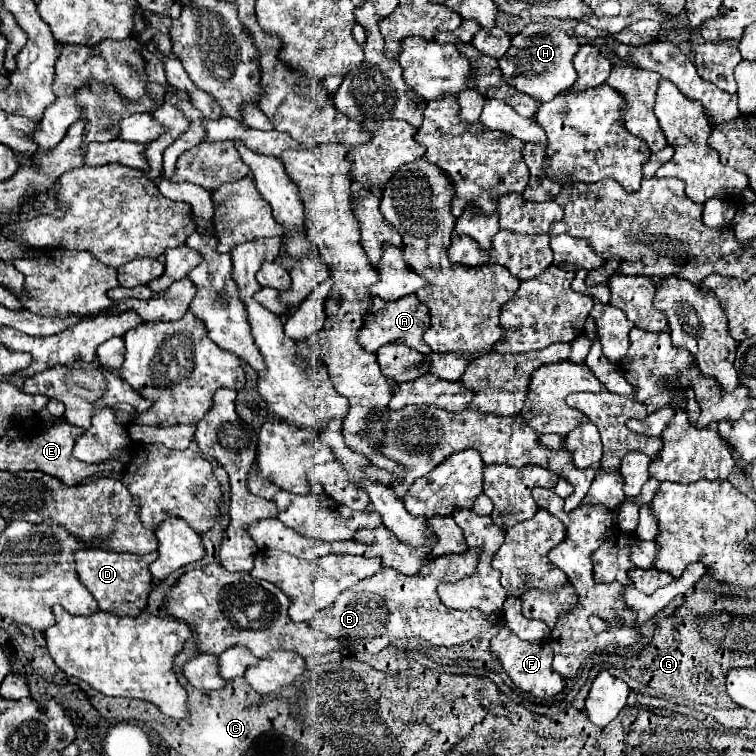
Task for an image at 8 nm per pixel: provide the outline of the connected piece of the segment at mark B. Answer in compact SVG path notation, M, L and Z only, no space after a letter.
M468 550L464 554L448 554L432 558L424 568L412 576L398 574L392 568L382 568L376 576L354 584L352 588L344 590L332 606L320 610L312 620L310 626L336 638L344 640L346 654L336 652L338 656L348 656L354 660L358 654L354 652L380 652L380 648L390 648L398 638L424 638L430 644L438 646L458 646L468 640L478 638L492 638L504 626L502 614L482 614L478 610L452 610L444 606L436 594L436 584L440 580L460 580L470 576L476 570L480 550Z

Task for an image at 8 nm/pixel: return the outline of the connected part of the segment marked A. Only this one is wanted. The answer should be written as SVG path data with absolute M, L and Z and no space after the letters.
M372 296L370 308L364 316L364 324L358 332L358 344L368 352L376 352L384 344L404 342L410 348L420 350L420 354L430 354L432 350L428 348L428 344L424 344L424 338L422 338L424 332L428 330L428 324L430 324L428 308L424 304L420 304L416 296L404 296L404 298L392 300L392 302L384 302L384 300Z

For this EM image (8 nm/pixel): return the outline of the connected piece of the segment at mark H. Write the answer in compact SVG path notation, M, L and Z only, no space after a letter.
M548 18L536 24L524 26L524 30L512 38L512 46L498 60L498 64L504 80L512 88L532 96L534 100L548 102L556 94L568 90L574 84L576 70L572 66L572 58L578 52L578 48L580 44L578 44L578 38L572 34L572 26L562 20Z

